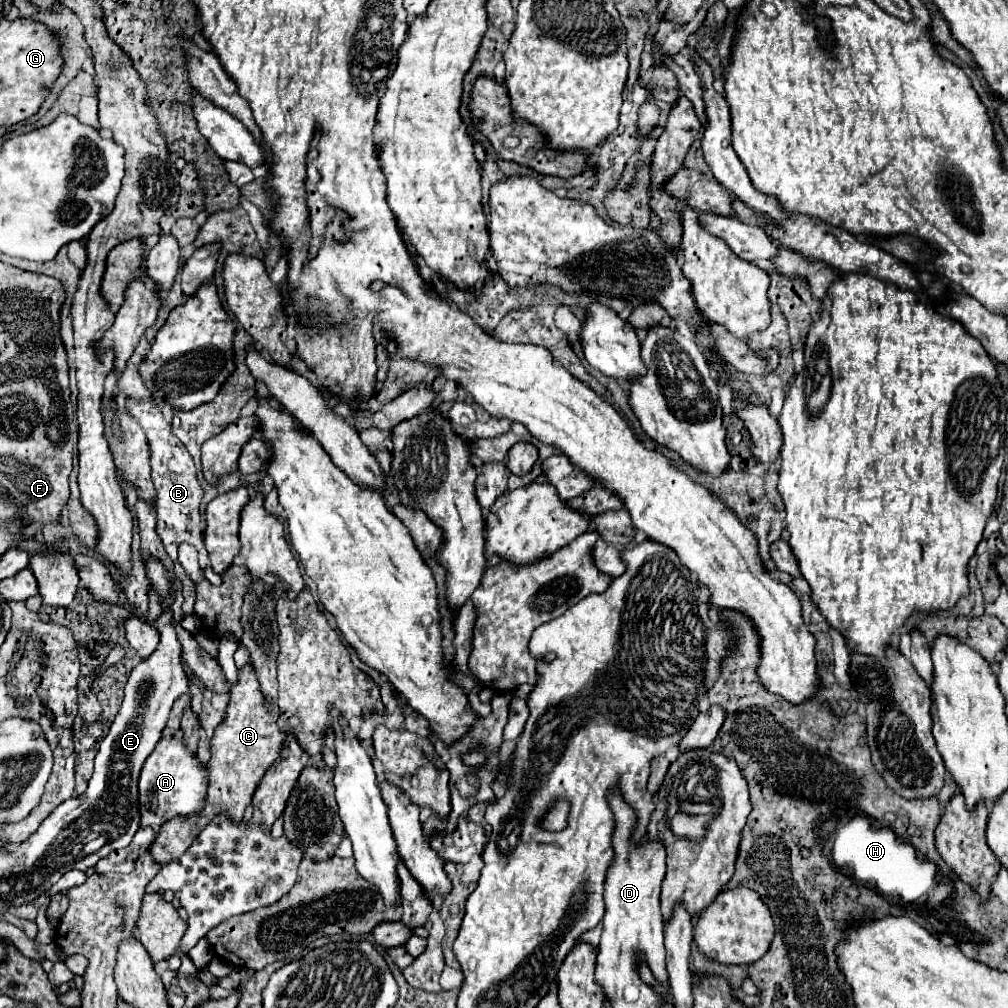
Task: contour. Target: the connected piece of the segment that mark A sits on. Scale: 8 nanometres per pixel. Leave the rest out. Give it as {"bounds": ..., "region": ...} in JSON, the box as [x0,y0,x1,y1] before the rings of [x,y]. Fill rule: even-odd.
{"bounds":[139,733,209,829],"region":[[[181,733],[173,737],[163,737],[157,743],[153,755],[145,761],[139,777],[139,805],[141,805],[141,827],[159,829],[165,821],[177,815],[193,815],[205,805],[209,775],[207,767],[189,751],[183,743]]]}

